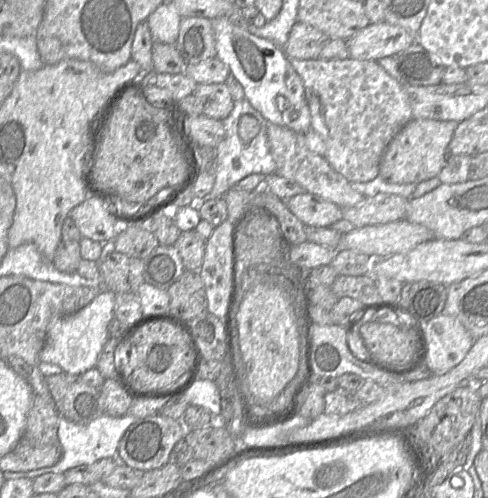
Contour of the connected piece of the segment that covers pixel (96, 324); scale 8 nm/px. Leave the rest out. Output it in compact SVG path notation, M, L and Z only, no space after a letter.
M103 289L91 303L78 312L60 319L54 319L48 327L45 344L39 354L39 362L56 364L61 367L63 372L79 376L87 370L96 368L98 357L109 339L108 325L115 318L115 296L116 294L109 289Z

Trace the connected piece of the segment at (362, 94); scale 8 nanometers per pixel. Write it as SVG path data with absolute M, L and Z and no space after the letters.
M347 58L343 60L290 60L290 63L296 73L302 79L305 96L310 108L311 114L311 129L316 131L324 140L326 144L325 159L328 161L330 166L339 174L341 174L349 182L369 182L378 177L379 164L382 155L393 138L400 132L400 130L413 120L412 109L403 86L392 76L390 76L377 61L368 60L356 60Z

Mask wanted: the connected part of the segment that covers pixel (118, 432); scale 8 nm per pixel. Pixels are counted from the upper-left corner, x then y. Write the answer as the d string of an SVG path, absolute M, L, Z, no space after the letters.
M103 414L88 424L75 424L58 415L57 435L62 449L60 461L53 466L28 472L3 472L4 479L5 481L19 478L35 479L46 473L65 473L72 468L93 464L101 459L116 458L120 440L127 429L138 419L142 418L136 418L128 414L121 417L112 417L108 414Z

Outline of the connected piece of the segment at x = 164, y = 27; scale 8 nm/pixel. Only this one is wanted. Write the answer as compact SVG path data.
M170 1L160 5L146 20L153 43L175 44L181 19Z

